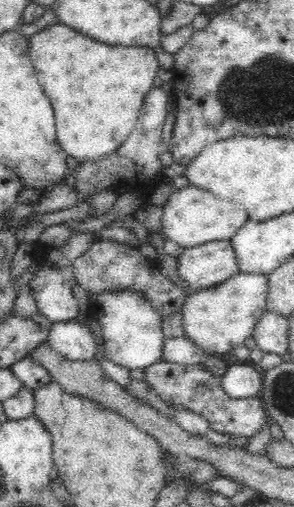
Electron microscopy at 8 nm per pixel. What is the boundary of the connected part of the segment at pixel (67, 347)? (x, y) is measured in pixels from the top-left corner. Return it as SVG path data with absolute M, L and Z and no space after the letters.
M65 321L52 324L47 342L62 358L72 362L85 362L95 357L95 337L85 323Z

